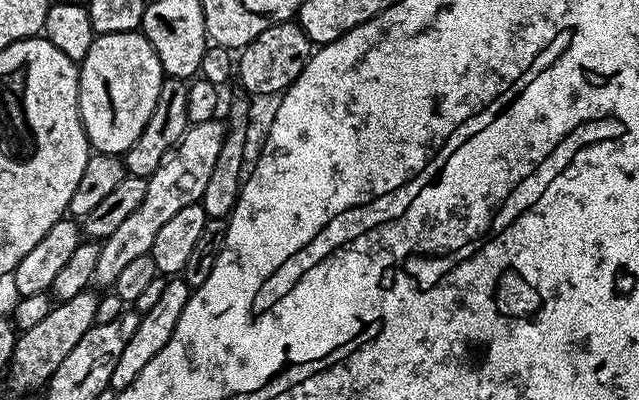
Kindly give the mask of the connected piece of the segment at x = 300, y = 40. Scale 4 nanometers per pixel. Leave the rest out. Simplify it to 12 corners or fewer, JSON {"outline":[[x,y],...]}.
{"outline":[[297,20],[260,31],[236,57],[247,94],[286,92],[312,56]]}

